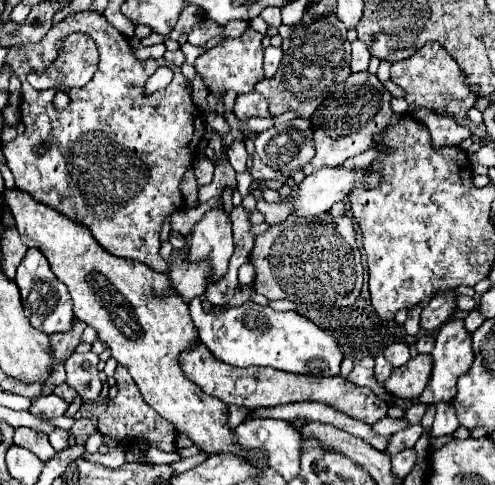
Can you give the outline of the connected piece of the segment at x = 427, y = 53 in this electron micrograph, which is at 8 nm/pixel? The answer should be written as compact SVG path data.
M428 42L414 56L392 64L390 80L406 90L408 104L424 106L436 114L446 114L456 120L464 120L468 110L474 108L478 100L478 96L466 84L466 76L462 76L456 60L450 58L450 54L438 42Z

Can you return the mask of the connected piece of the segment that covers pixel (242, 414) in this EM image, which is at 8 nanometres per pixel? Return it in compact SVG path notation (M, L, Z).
M230 404L228 406L228 420L226 420L226 424L228 424L228 428L236 428L238 424L242 424L244 420L246 420L246 414L248 414L250 410L248 408L242 408L242 406L234 406L234 404Z

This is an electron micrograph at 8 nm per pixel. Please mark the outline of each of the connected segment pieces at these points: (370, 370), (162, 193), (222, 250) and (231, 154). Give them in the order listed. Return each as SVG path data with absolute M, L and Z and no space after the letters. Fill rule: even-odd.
M374 358L360 360L360 362L354 366L354 370L348 374L346 380L352 382L352 384L358 384L358 386L368 386L374 394L378 394L380 399L386 403L394 403L391 396L376 382L376 378L374 378Z
M92 10L70 14L38 43L10 48L6 64L10 64L14 68L14 74L20 78L24 98L20 104L20 112L26 130L18 138L2 146L4 156L8 152L6 160L8 168L16 178L16 186L20 190L30 192L40 202L66 214L68 218L86 224L92 236L98 240L98 244L104 250L112 252L114 256L140 260L156 272L166 272L168 264L164 262L159 252L160 230L164 220L170 218L182 206L180 182L186 170L192 168L194 146L198 146L206 132L202 112L192 102L192 84L190 80L184 78L180 66L168 62L168 66L174 70L174 80L168 84L168 88L144 96L142 90L146 80L156 72L158 66L164 66L166 60L164 58L158 60L150 58L144 62L136 60L128 46L128 40L114 26L110 26L110 22L104 18L102 12ZM70 32L84 32L96 42L100 52L100 64L96 74L86 86L68 90L70 106L66 110L56 110L52 106L56 90L34 90L26 80L26 67L30 70L41 70L50 66L58 56L60 41ZM40 146L46 146L42 154L36 152Z
M222 208L210 210L190 232L190 262L208 262L210 284L218 282L228 272L228 262L234 252L232 224Z
M234 140L228 146L228 160L230 160L230 164L234 166L236 172L244 172L246 170L246 158L248 158L248 152L244 148L244 142Z

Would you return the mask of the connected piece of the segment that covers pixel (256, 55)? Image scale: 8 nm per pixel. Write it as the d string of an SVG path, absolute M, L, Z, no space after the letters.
M248 28L242 36L224 38L216 48L206 50L202 56L196 58L194 68L212 94L224 94L228 90L234 90L236 94L246 94L254 92L254 86L264 78L262 58L264 58L262 36L252 28Z

